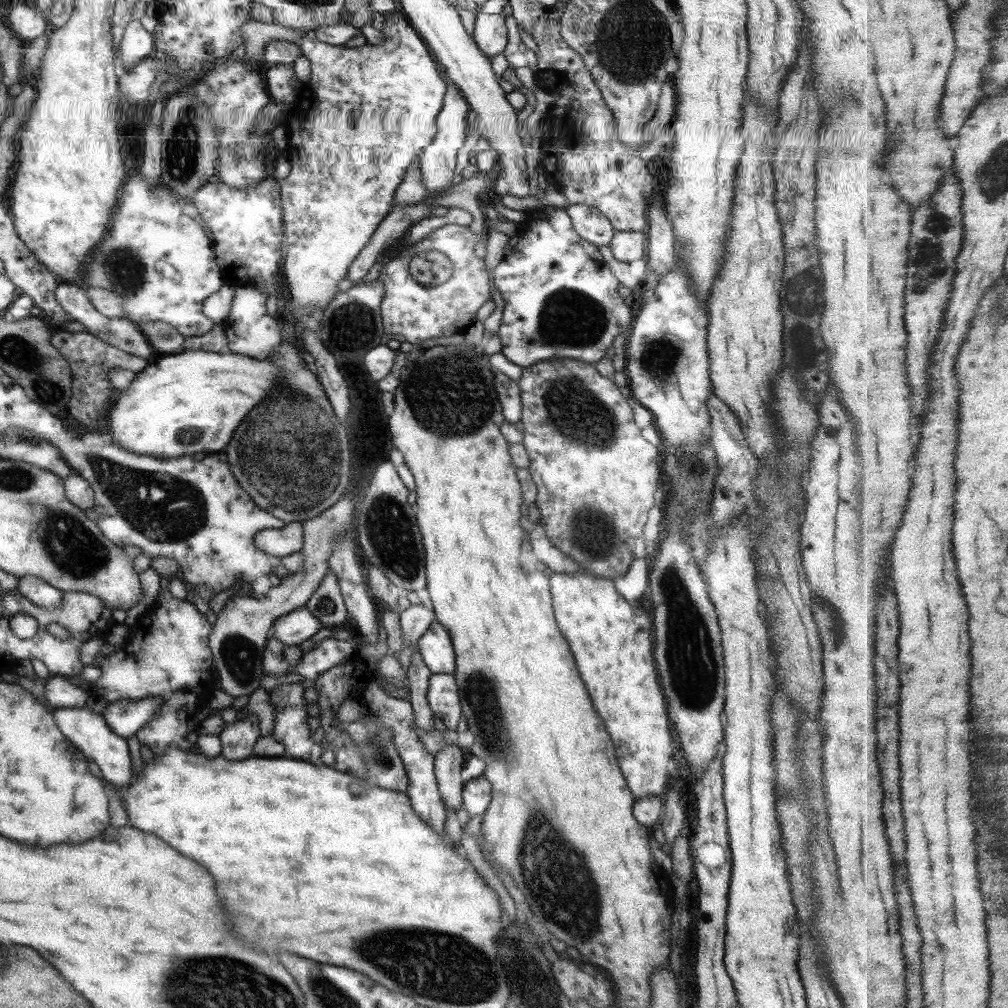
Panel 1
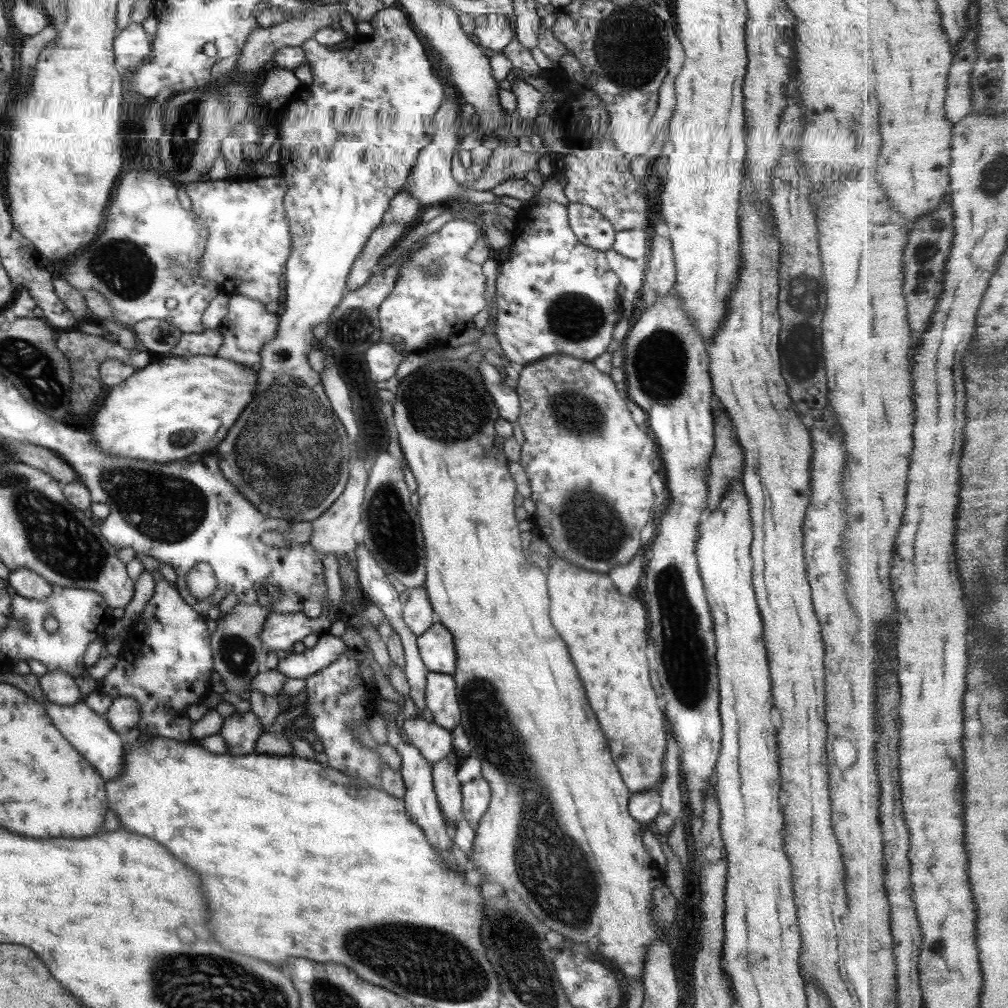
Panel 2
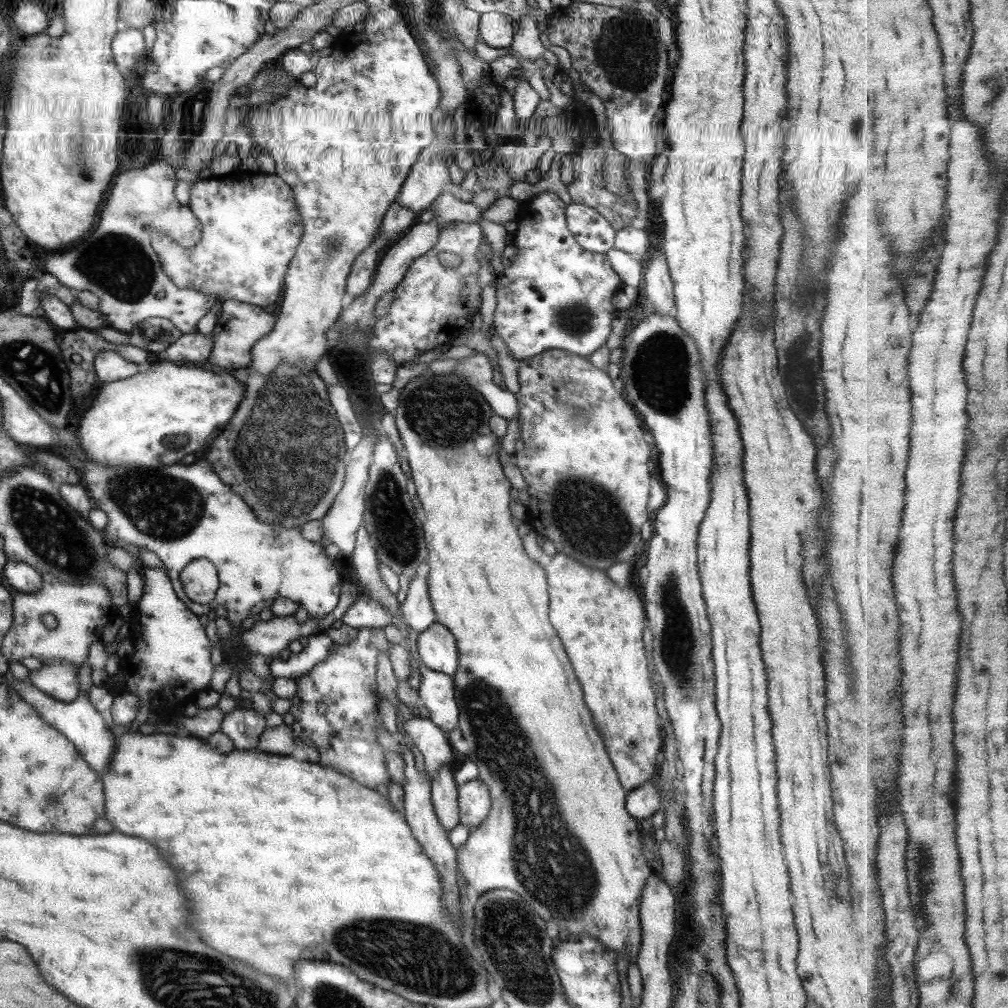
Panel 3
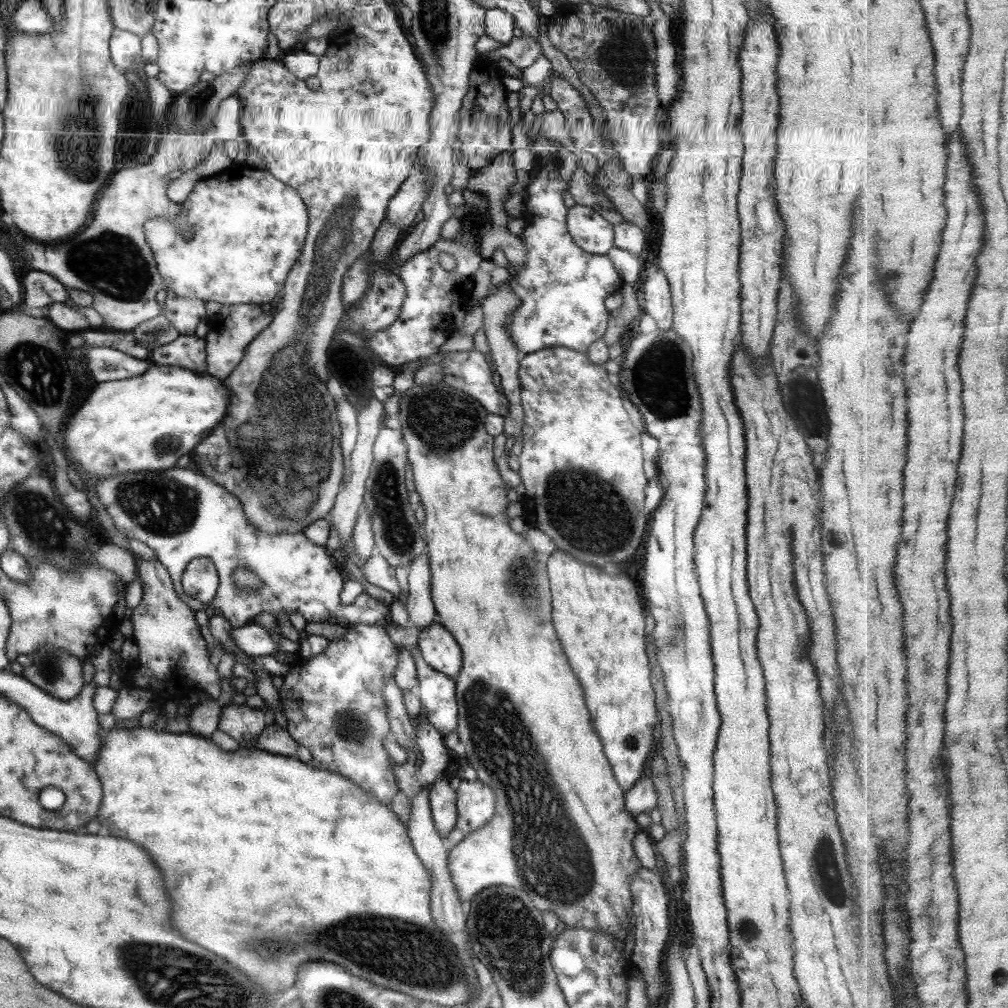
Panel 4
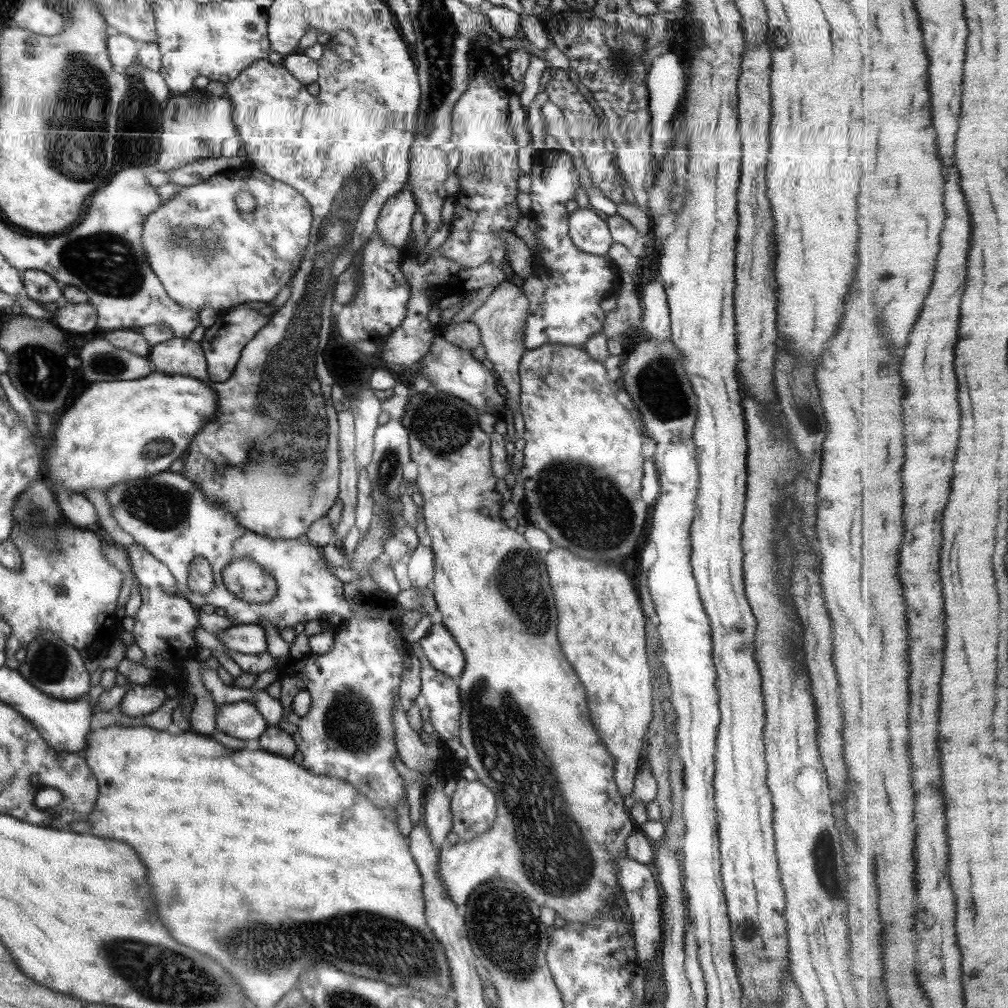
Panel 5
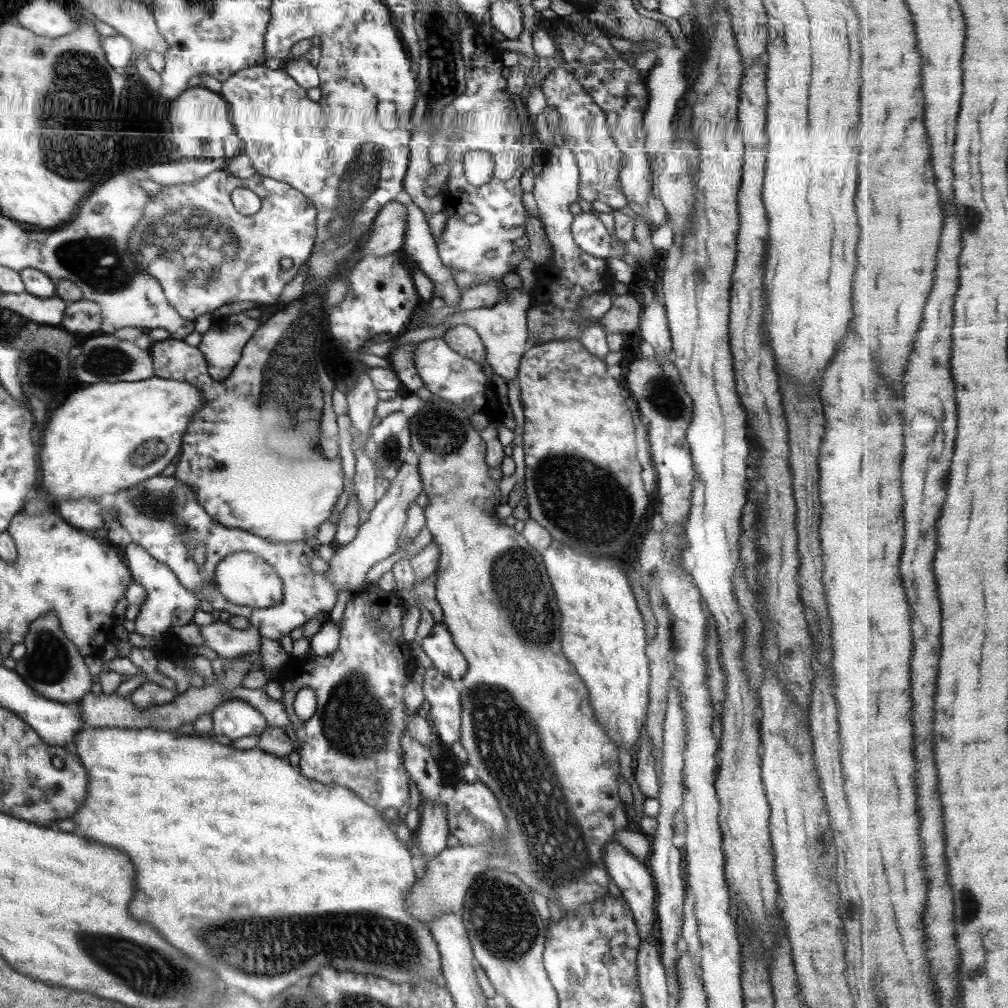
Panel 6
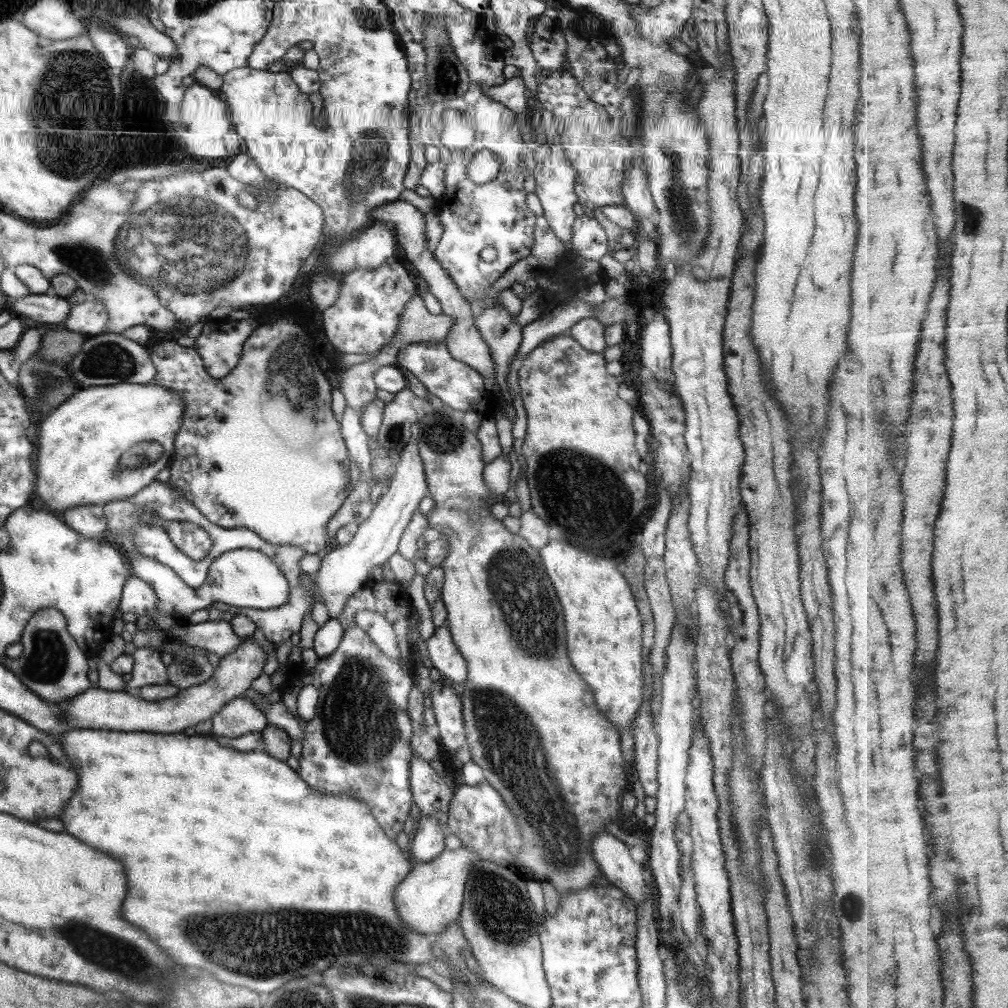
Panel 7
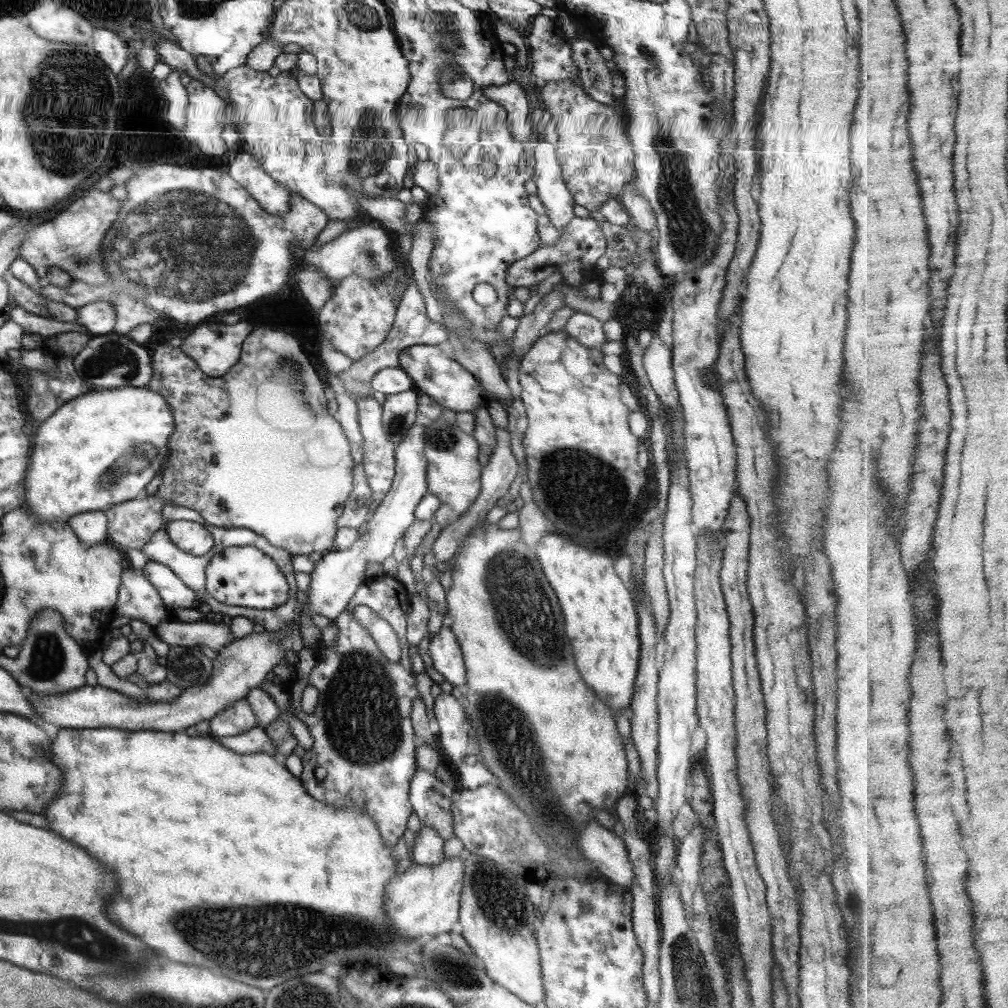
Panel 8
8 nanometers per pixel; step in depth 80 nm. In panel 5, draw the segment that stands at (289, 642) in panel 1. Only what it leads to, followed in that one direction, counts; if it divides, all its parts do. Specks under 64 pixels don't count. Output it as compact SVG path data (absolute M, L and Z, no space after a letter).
M252 623L234 624L224 630L215 632L216 639L228 650L240 654L262 654L268 652L264 627Z

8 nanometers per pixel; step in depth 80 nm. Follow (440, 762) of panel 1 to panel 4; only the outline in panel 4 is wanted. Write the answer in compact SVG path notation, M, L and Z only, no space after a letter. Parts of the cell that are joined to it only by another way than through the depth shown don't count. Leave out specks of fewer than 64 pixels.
M442 775L431 785L429 801L432 820L441 838L447 838L457 826L456 793L450 786L450 780Z

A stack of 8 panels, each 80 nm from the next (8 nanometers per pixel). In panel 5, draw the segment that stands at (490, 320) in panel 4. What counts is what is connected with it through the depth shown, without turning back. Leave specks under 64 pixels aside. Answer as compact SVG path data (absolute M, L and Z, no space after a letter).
M504 280L488 296L488 300L467 319L478 326L481 344L486 348L486 363L490 365L494 374L501 379L502 386L504 386L503 392L510 410L510 417L507 419L510 428L514 422L512 417L515 417L516 412L520 413L521 378L519 362L526 352L524 337L528 308L528 298L524 296L519 282Z

